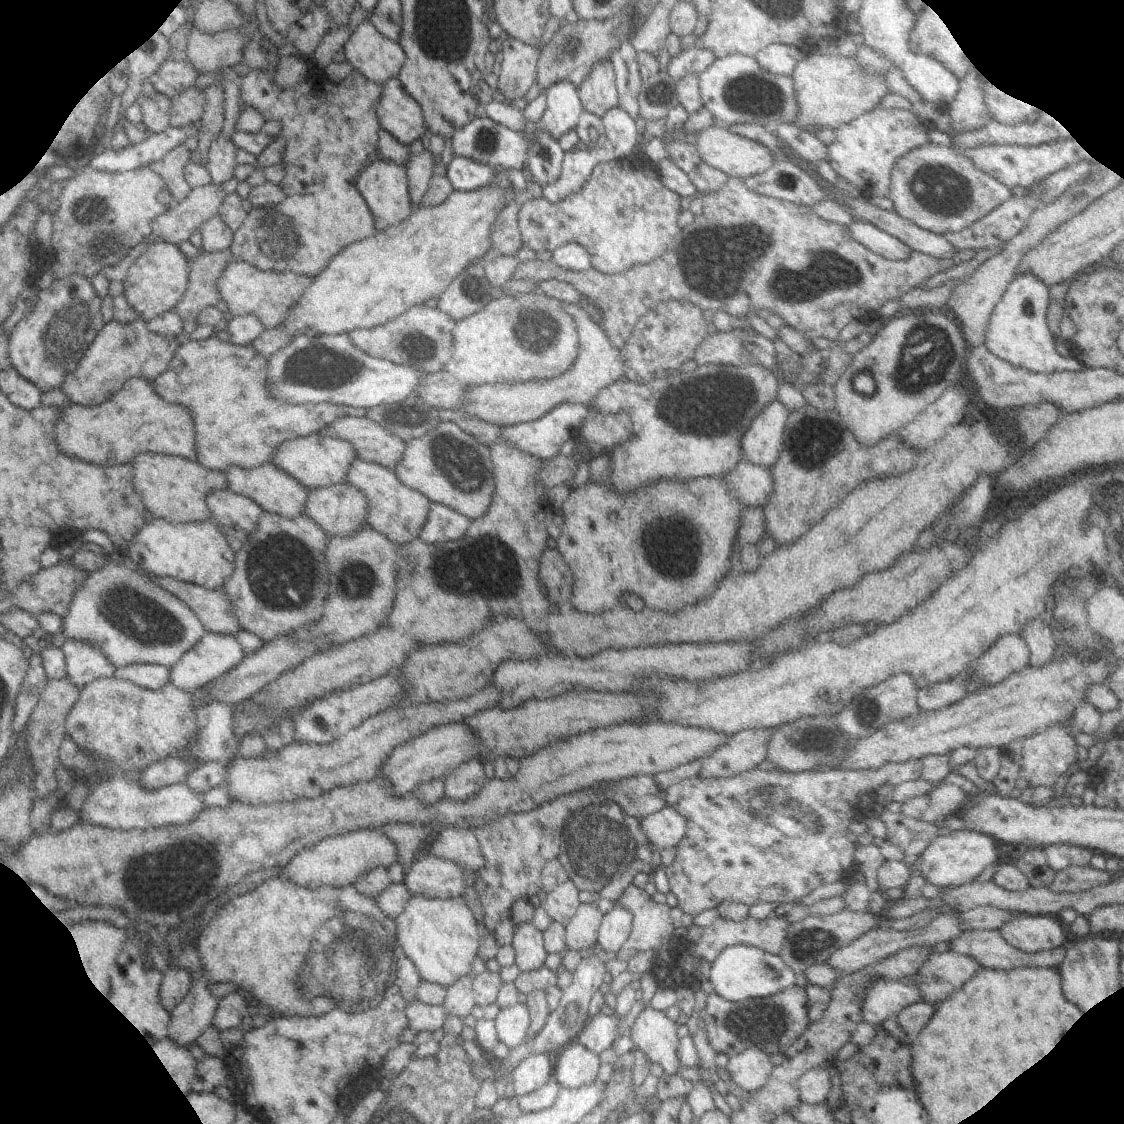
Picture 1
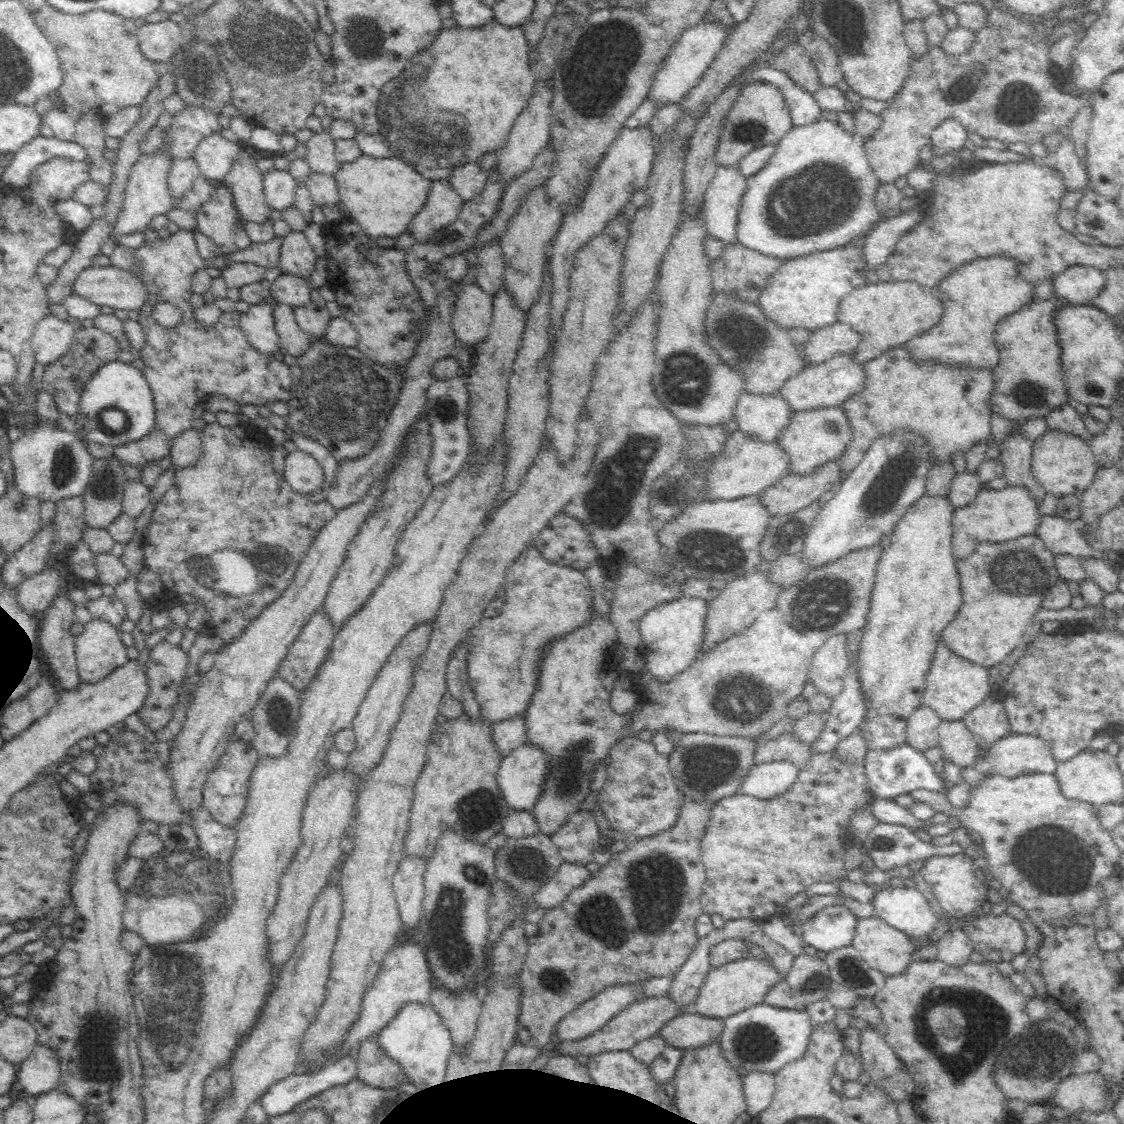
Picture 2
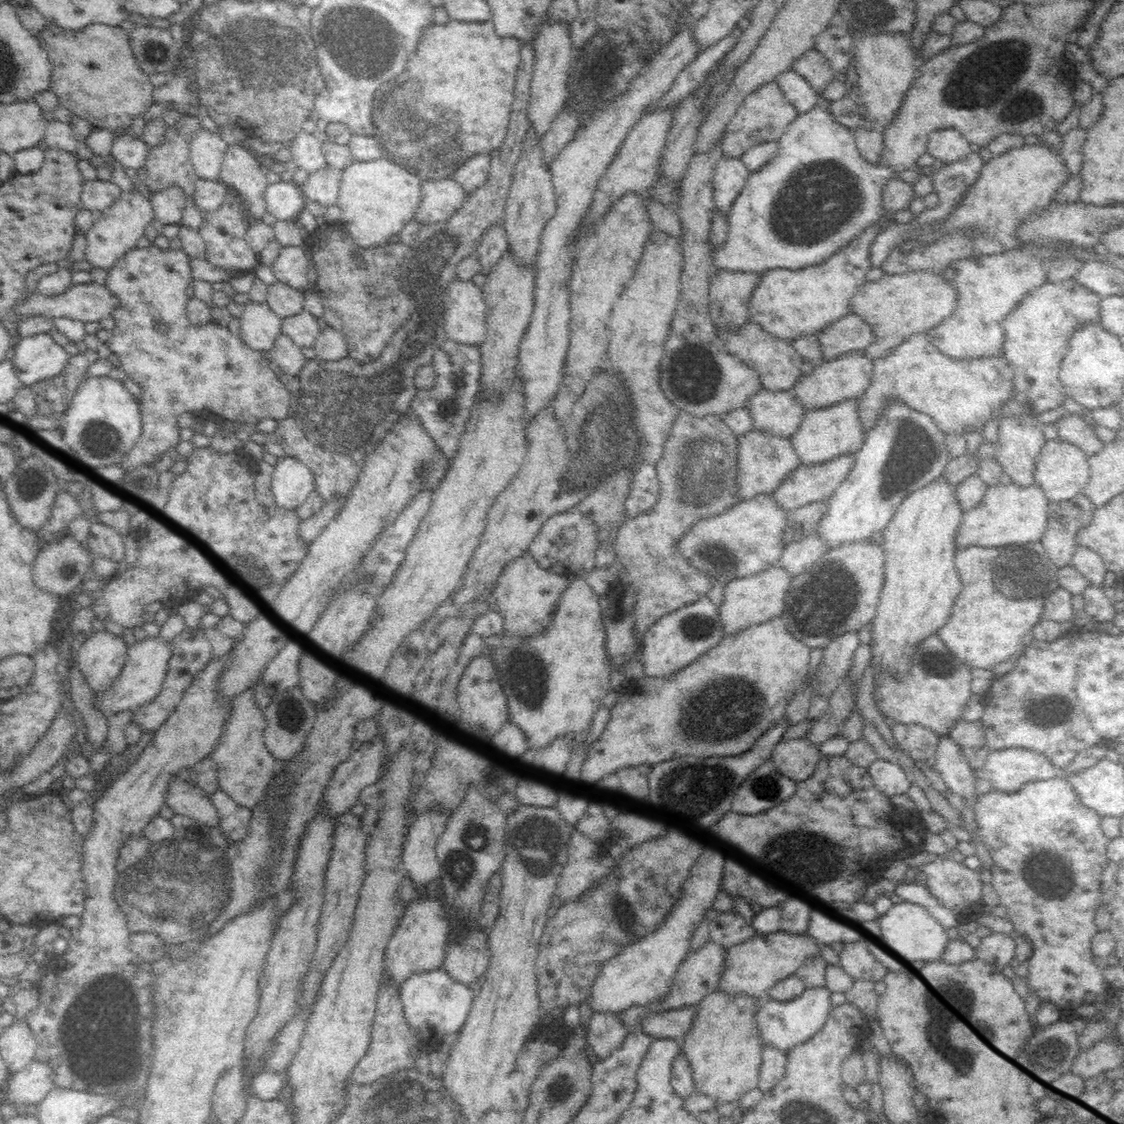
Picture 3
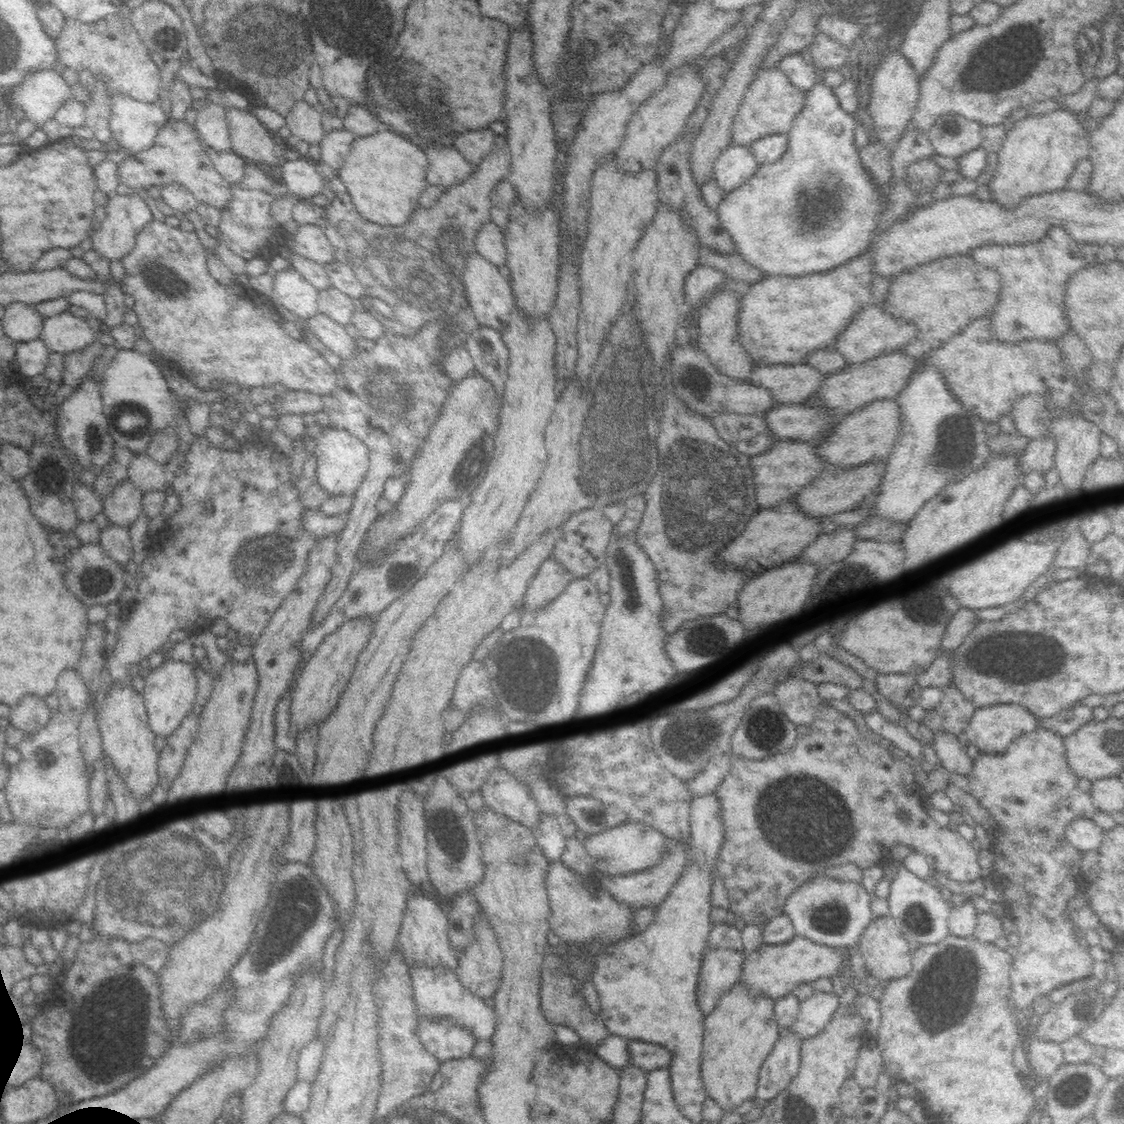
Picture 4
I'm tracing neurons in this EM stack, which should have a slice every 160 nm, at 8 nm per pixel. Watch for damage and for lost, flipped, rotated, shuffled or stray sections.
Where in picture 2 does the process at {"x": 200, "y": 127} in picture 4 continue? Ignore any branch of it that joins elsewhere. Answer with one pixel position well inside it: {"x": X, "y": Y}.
{"x": 215, "y": 156}

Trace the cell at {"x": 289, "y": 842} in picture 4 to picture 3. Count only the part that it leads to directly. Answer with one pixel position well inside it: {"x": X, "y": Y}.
{"x": 365, "y": 768}

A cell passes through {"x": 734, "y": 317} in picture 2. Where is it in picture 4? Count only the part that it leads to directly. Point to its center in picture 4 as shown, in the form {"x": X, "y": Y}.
{"x": 792, "y": 384}

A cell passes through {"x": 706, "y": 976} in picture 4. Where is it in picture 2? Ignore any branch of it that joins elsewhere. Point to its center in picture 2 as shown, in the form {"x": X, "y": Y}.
{"x": 646, "y": 1018}

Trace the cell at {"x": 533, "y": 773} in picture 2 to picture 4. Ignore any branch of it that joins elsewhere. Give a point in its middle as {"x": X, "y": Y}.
{"x": 632, "y": 656}

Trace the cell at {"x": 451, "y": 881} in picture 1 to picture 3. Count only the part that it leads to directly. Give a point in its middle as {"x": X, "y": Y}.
{"x": 441, "y": 200}

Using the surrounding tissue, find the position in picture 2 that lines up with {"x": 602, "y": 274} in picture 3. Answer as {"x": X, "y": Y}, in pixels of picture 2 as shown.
{"x": 605, "y": 270}

